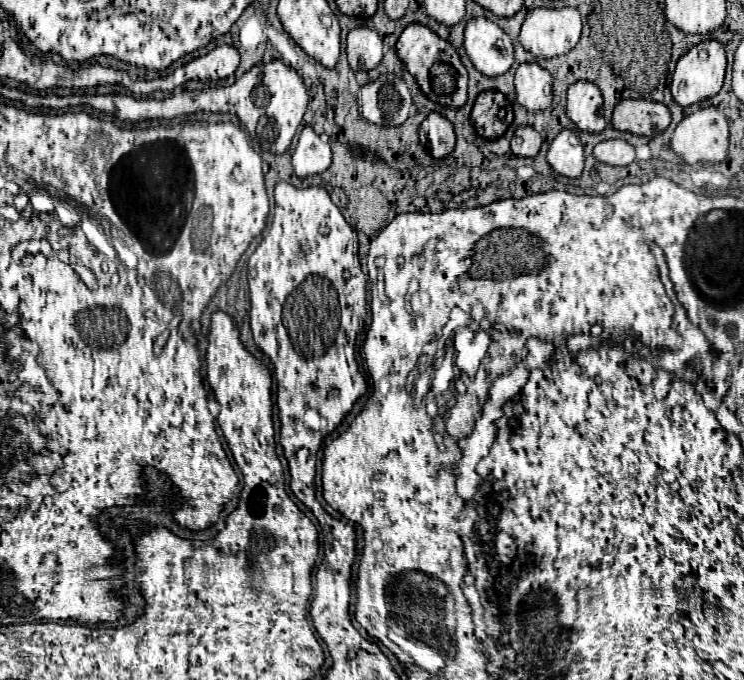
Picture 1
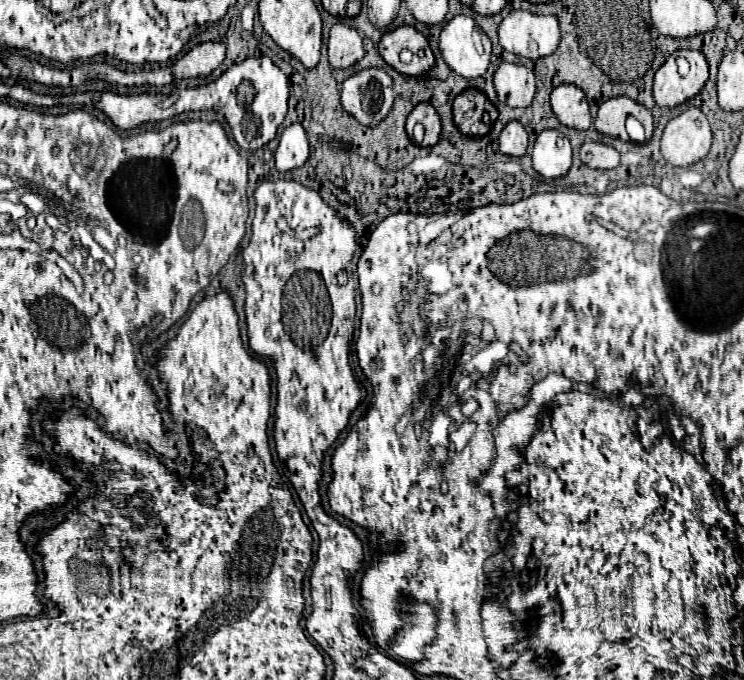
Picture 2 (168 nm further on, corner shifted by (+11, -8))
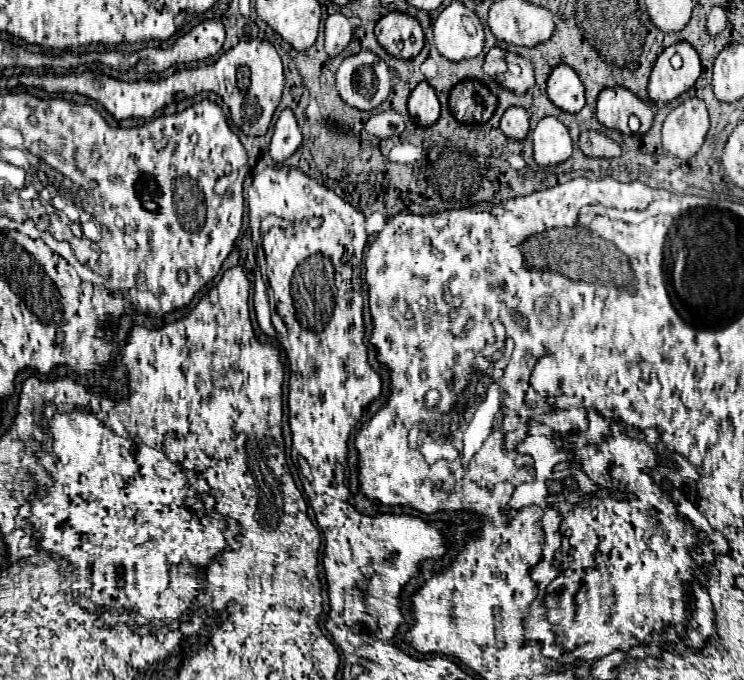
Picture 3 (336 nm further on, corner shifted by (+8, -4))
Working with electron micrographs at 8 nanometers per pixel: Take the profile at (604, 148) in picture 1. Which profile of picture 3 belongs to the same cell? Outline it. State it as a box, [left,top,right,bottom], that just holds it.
[579,131,621,159]

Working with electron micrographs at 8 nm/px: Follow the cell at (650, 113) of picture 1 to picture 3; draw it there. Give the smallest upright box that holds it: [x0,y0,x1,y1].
[595,87,653,135]

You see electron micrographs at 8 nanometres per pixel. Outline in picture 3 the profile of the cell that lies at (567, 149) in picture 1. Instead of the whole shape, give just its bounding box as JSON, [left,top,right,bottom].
[533,117,573,167]

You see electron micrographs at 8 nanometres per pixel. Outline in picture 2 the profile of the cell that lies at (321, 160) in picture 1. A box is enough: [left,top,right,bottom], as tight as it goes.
[274,123,308,171]

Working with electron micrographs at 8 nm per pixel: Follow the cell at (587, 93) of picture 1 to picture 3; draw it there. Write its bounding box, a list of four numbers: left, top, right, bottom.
[547,65,585,113]

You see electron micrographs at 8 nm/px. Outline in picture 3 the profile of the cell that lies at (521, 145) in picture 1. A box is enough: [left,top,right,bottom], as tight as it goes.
[501,107,529,141]

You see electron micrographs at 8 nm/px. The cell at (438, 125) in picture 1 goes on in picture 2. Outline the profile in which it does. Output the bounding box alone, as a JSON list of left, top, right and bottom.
[406,101,442,147]

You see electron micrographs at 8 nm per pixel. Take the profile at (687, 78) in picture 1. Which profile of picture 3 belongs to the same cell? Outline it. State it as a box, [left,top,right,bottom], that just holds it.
[649,43,701,103]

